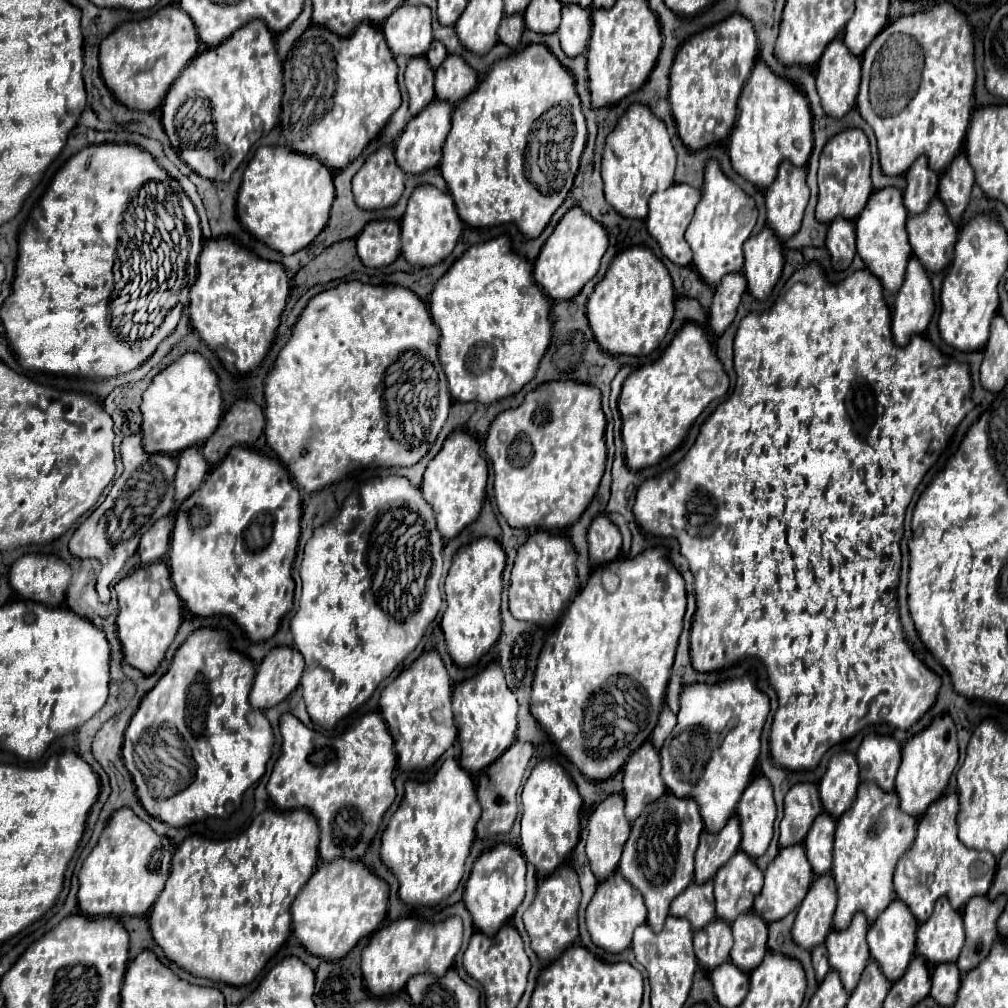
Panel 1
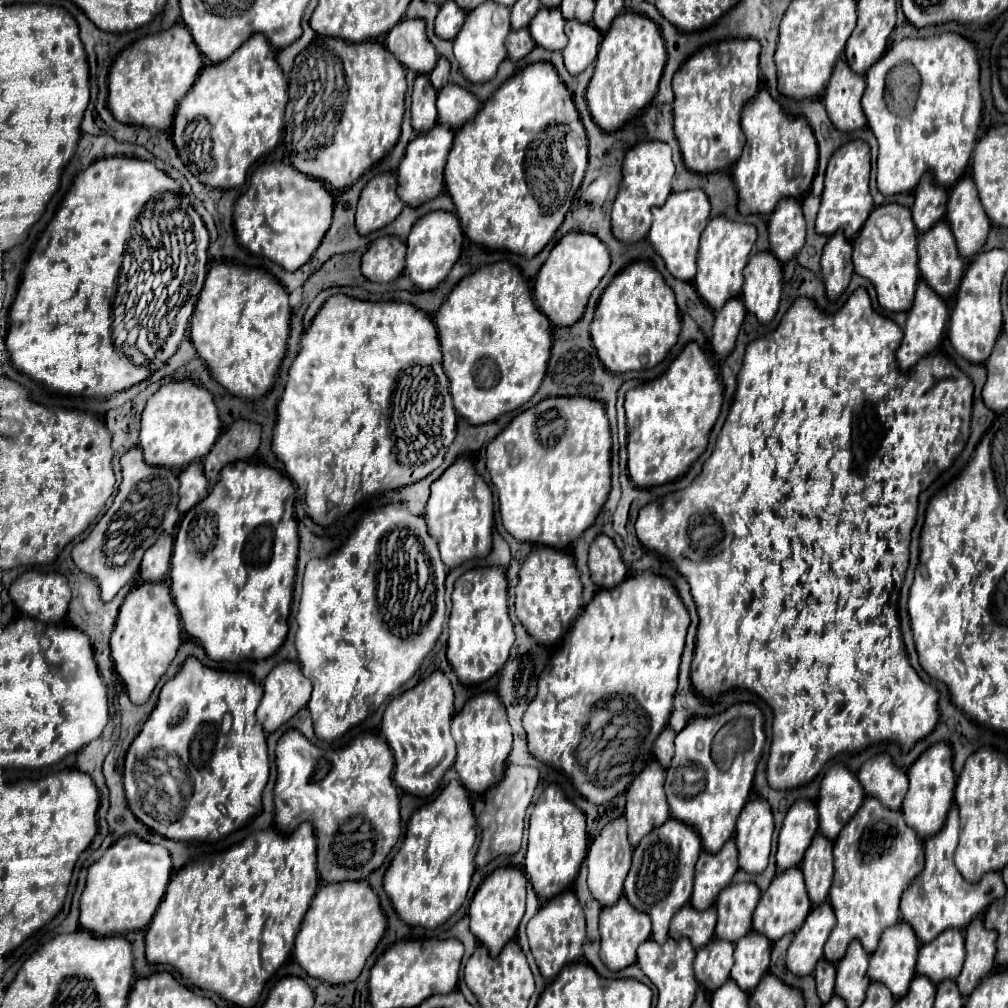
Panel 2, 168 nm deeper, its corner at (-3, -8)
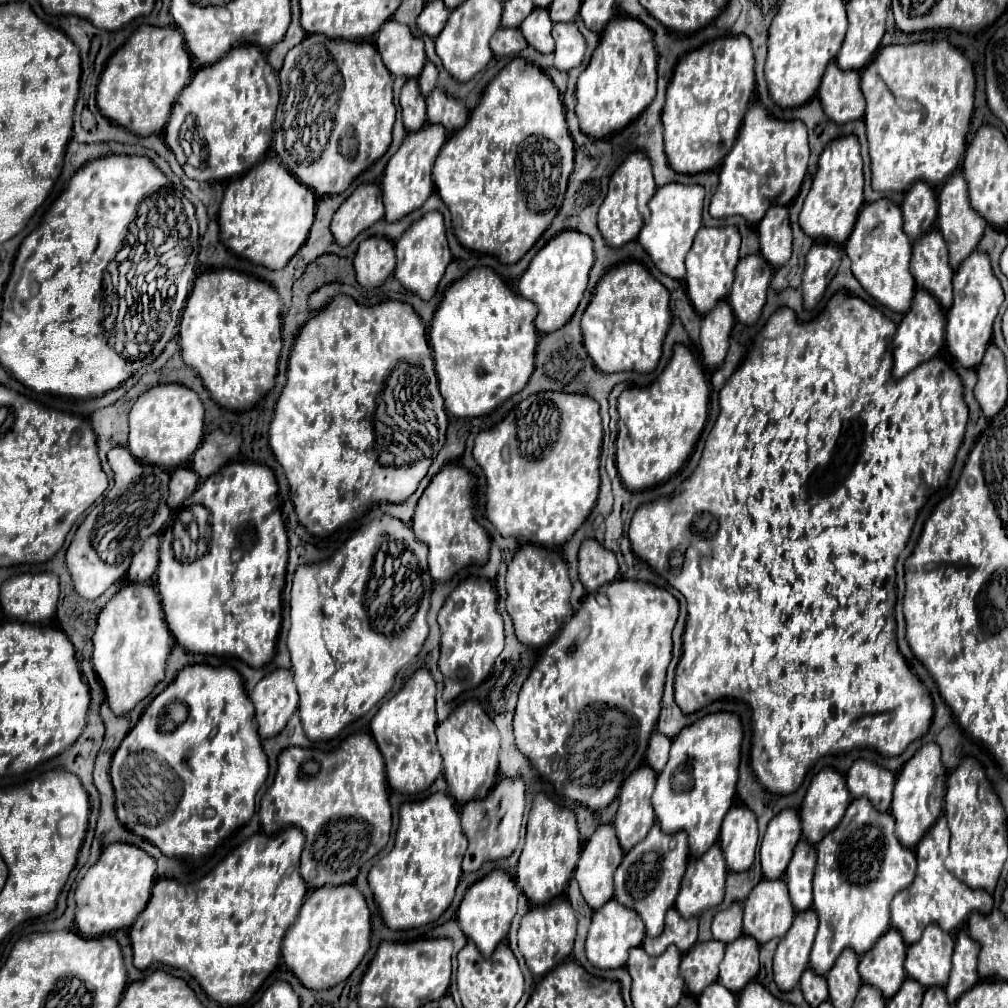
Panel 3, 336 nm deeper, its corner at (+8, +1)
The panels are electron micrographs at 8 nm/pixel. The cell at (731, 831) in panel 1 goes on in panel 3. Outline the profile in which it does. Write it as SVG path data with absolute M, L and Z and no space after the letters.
M719 845L711 847L703 857L691 859L675 903L681 917L699 917L703 911L717 907L725 897L725 877L727 865Z

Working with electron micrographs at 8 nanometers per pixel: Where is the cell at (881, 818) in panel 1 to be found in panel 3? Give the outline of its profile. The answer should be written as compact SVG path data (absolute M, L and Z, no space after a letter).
M855 799L849 805L849 811L841 819L841 823L835 827L835 831L829 831L825 839L817 845L817 867L813 877L813 911L819 917L819 929L817 937L811 949L811 961L809 967L825 977L827 971L833 967L835 959L841 955L843 949L853 949L857 955L867 953L881 935L885 935L891 927L891 899L895 893L909 887L915 879L915 853L907 847L903 847L895 837L895 821L889 813L881 815L873 811L873 805L869 799Z

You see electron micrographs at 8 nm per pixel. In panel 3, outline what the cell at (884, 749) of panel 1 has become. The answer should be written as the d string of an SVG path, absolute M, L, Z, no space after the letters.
M857 759L847 773L847 787L853 799L867 797L879 813L891 809L895 775L877 763Z

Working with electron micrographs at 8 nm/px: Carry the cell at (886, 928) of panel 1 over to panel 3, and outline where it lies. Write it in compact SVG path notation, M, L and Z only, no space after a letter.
M889 929L871 951L859 959L859 975L863 983L869 983L881 991L885 999L891 999L905 981L905 941L897 929Z

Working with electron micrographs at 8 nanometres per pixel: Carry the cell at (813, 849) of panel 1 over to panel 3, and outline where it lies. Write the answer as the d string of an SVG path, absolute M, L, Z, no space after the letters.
M801 839L795 847L795 853L787 865L785 877L787 877L787 889L793 901L795 911L807 911L813 905L813 873L815 873L815 863L817 863L817 851L813 845L805 843Z

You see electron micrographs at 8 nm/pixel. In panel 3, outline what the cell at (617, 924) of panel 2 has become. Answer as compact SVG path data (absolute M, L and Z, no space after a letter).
M611 899L599 911L593 913L593 921L591 921L587 943L585 943L587 959L591 961L593 967L605 969L605 971L625 967L629 949L639 947L643 943L643 937L645 937L645 927L641 923L641 917L635 911L629 911L627 907L621 907L621 903Z

